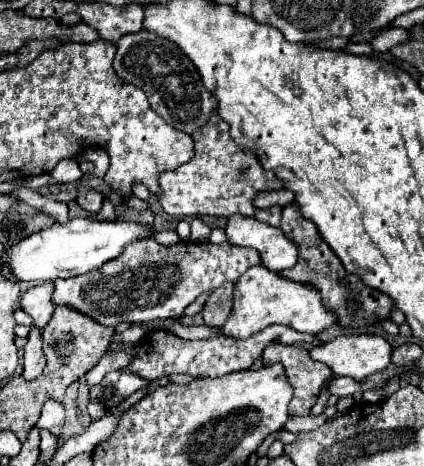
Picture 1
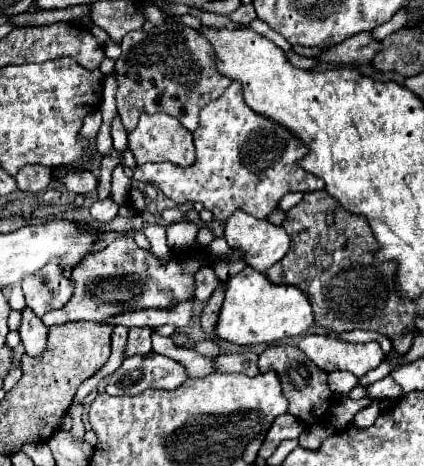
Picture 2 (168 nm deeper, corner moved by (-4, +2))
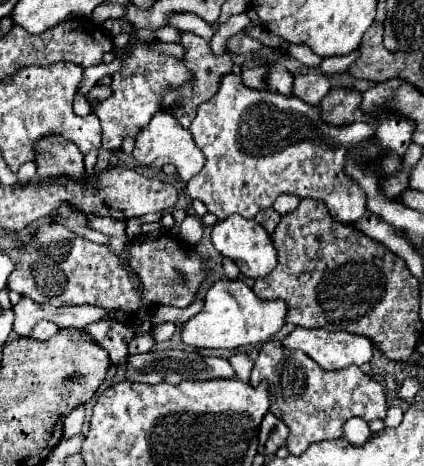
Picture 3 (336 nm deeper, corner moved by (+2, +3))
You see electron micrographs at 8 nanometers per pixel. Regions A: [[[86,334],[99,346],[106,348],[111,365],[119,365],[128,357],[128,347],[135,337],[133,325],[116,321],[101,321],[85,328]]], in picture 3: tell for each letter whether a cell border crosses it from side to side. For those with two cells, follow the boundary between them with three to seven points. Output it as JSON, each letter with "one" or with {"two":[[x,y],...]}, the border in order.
{"A":"one"}

